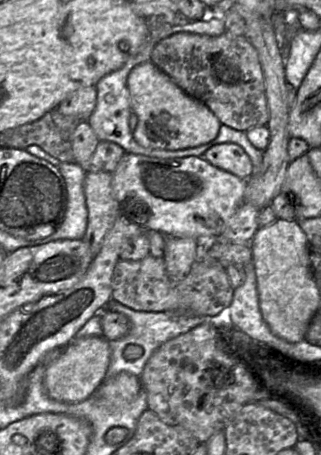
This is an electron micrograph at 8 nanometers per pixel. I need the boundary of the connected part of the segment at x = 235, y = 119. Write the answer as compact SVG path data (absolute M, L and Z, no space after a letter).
M175 33L156 43L151 61L185 93L204 103L221 124L244 132L267 125L264 75L258 52L245 35Z

